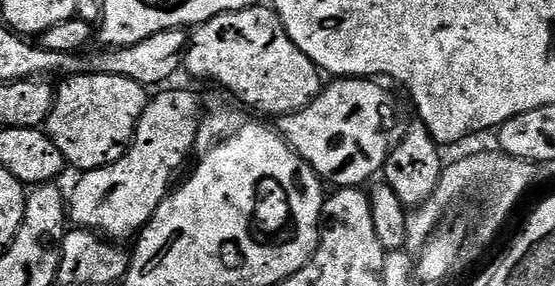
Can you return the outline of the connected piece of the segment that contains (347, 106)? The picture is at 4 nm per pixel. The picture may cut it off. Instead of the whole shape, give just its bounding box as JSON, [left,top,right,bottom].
[280,77,395,189]

